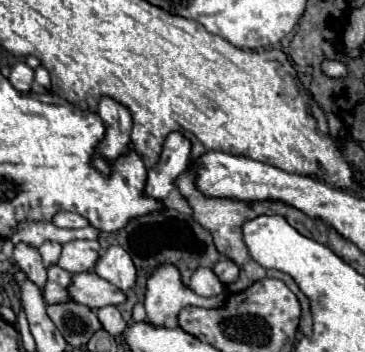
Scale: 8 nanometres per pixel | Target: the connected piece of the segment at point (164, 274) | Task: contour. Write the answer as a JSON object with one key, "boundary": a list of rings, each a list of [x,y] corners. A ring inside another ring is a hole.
{"boundary":[[[159,264],[151,276],[147,278],[145,286],[145,310],[149,322],[155,326],[177,326],[177,314],[185,306],[205,306],[217,308],[223,304],[227,292],[203,298],[197,296],[191,288],[187,288],[181,280],[179,268],[175,264]]]}

